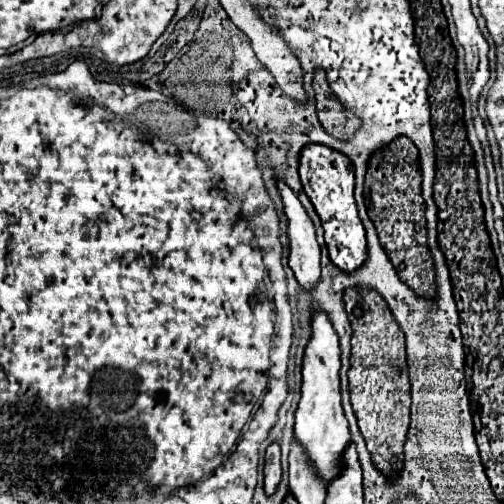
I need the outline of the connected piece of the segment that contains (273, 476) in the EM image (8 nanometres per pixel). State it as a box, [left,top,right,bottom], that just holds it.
[263,442,281,496]

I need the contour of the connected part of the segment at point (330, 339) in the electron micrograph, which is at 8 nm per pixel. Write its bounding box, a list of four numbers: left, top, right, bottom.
[295,310,351,482]

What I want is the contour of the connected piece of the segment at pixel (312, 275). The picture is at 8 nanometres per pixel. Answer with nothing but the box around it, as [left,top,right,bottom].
[275,178,319,288]

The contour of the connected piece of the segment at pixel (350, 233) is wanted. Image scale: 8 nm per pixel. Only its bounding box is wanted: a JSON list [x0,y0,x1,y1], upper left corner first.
[299,144,367,272]

